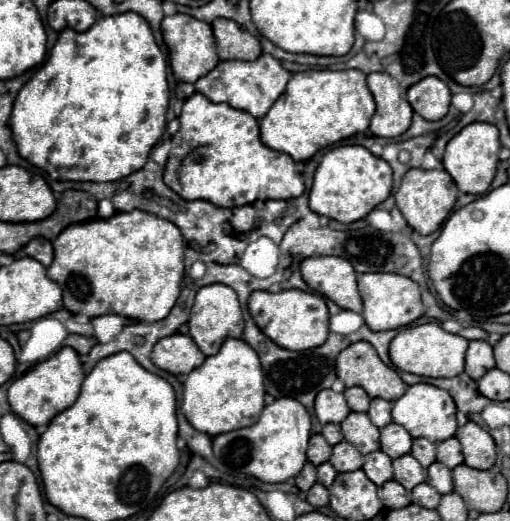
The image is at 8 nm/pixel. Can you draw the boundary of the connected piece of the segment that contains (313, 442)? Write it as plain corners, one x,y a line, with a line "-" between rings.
310,435
310,447
308,447
306,454
307,460
318,467
320,463
330,459
332,447
328,445
328,441
322,435

